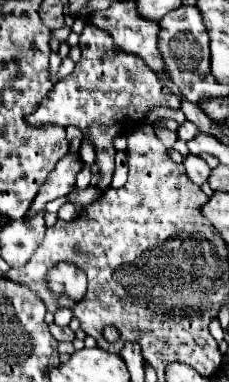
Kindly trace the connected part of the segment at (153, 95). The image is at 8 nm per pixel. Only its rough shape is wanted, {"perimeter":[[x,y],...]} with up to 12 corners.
{"perimeter":[[87,24],[81,60],[33,126],[77,126],[111,188],[113,138],[181,98],[107,30]]}

